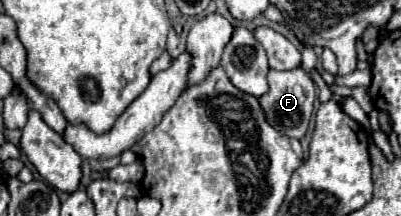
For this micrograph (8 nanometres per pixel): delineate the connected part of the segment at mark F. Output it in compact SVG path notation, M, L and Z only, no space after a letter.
M299 66L293 70L269 70L267 74L269 82L269 92L259 98L261 108L265 110L267 122L281 134L287 134L289 138L301 140L307 132L311 114L313 114L313 104L315 104L315 84L309 78L309 74Z

